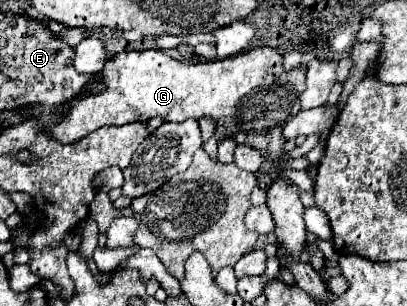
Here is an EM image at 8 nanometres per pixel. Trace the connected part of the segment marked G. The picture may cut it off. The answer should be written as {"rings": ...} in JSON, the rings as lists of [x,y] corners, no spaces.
{"rings":[[[256,47],[246,53],[238,53],[226,59],[204,61],[204,63],[182,63],[172,57],[168,57],[164,51],[150,49],[150,51],[128,51],[118,53],[112,59],[108,59],[104,71],[100,73],[106,81],[106,89],[98,95],[88,97],[76,97],[62,105],[58,111],[62,113],[68,109],[68,117],[50,127],[48,133],[54,135],[58,141],[74,141],[80,139],[102,125],[126,125],[134,121],[148,121],[152,117],[160,117],[164,121],[186,121],[186,119],[200,119],[204,115],[210,115],[218,121],[216,137],[234,137],[234,141],[246,141],[248,145],[254,145],[262,155],[272,157],[274,161],[280,159],[280,149],[284,145],[282,137],[282,123],[288,123],[298,111],[300,111],[300,93],[306,89],[306,71],[308,67],[298,65],[290,71],[282,67],[282,53],[278,53],[272,47]]]}

